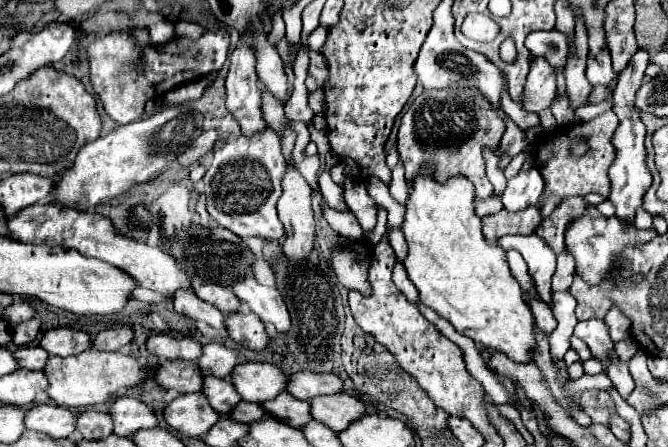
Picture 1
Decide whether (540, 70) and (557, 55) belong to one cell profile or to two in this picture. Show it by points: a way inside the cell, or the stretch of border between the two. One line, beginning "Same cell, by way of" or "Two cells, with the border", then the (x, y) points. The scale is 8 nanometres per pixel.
Two cells, with the border (532, 58), (542, 57), (544, 58), (544, 60), (548, 61), (548, 64), (553, 65), (555, 73), (557, 75), (558, 96)

